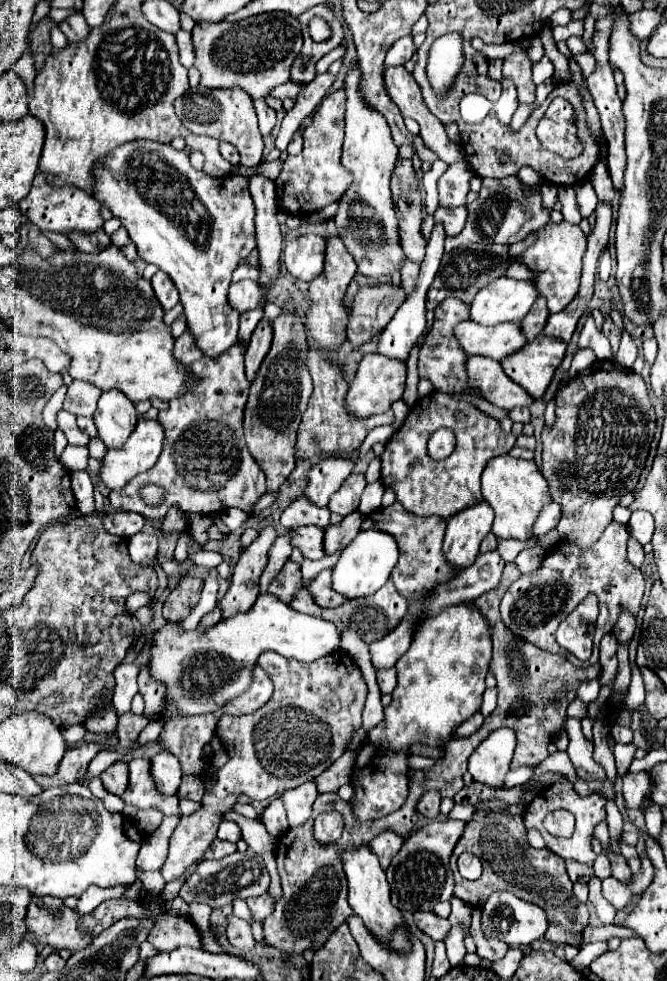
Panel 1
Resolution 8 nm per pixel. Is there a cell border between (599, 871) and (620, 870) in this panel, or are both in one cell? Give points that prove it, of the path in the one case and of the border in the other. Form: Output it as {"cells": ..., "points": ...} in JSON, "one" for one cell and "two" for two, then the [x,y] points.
{"cells":"two","points":[[604,853],[607,854],[608,858],[610,859],[610,863],[612,865],[612,876]]}

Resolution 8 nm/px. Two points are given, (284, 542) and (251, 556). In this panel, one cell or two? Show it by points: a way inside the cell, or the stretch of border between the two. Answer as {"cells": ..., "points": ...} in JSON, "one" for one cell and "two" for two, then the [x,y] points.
{"cells":"two","points":[[259,594],[259,580],[266,568],[270,547],[276,542],[279,533]]}

